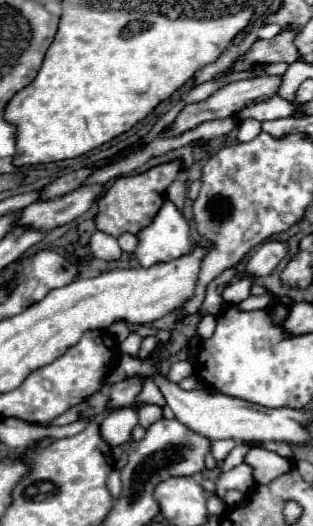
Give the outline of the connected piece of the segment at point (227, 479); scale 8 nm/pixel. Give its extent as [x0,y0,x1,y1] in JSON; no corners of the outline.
[215,462,255,498]

